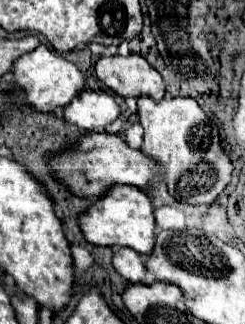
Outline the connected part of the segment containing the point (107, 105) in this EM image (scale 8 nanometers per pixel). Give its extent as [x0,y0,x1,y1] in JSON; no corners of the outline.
[64,91,118,131]

